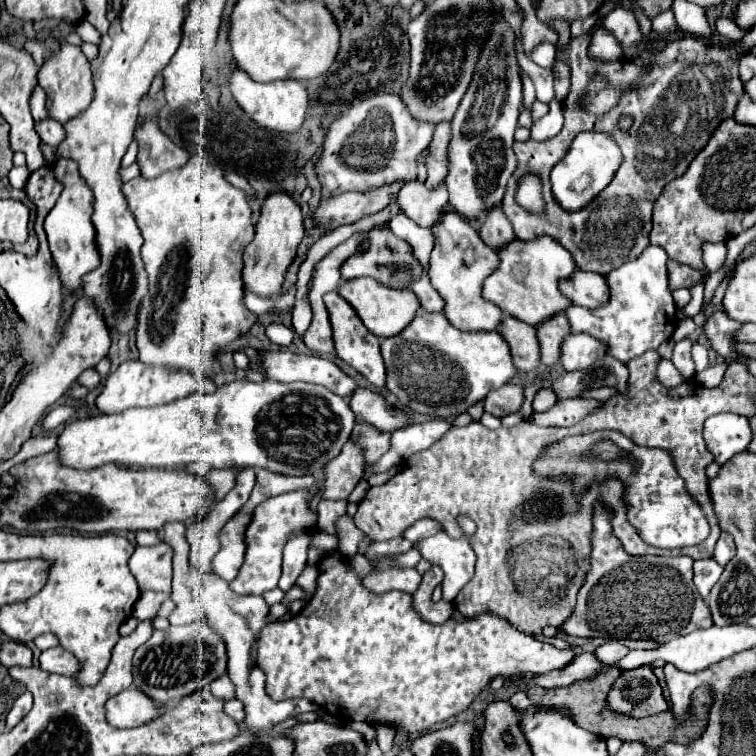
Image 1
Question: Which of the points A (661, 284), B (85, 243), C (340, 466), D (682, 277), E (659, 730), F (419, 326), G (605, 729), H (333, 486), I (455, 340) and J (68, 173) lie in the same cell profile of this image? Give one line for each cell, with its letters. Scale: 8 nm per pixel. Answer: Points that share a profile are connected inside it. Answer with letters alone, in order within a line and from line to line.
A
B J
C H
D
E G
F I

